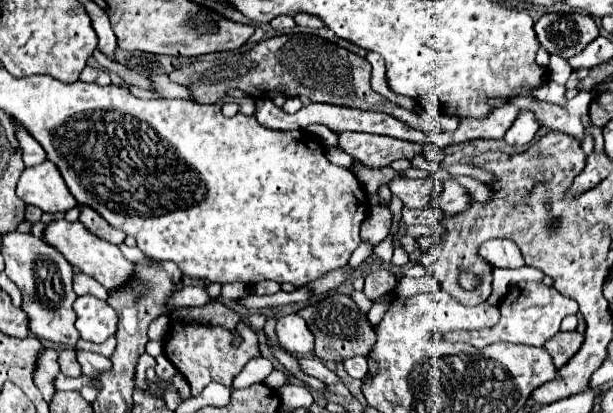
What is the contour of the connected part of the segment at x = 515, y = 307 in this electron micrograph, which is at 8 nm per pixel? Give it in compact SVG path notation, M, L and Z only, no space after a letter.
M523 281L515 285L505 299L501 301L501 321L493 329L483 331L451 331L445 335L439 335L437 339L443 341L463 341L473 347L487 347L497 341L509 341L509 343L521 343L521 345L533 345L543 347L547 339L559 333L559 325L567 315L577 313L577 303L569 297L563 297L553 287L547 287L537 281Z

